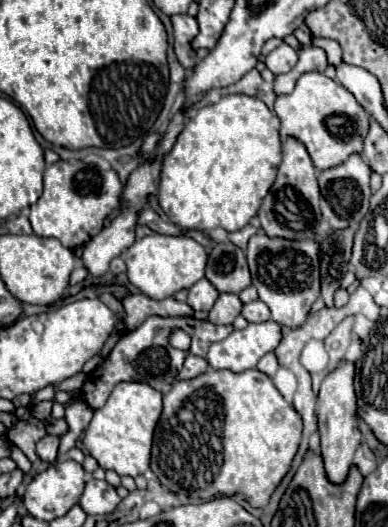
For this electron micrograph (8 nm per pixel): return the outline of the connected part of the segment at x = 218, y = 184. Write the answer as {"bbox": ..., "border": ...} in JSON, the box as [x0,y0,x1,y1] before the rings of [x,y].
{"bbox":[159,94,281,232],"border":[[[245,94],[223,96],[217,104],[199,108],[183,126],[173,148],[163,158],[159,180],[159,206],[167,218],[179,228],[187,230],[213,230],[223,228],[227,232],[241,230],[257,214],[261,200],[269,192],[277,176],[281,162],[279,142],[279,118],[261,100]]]}

